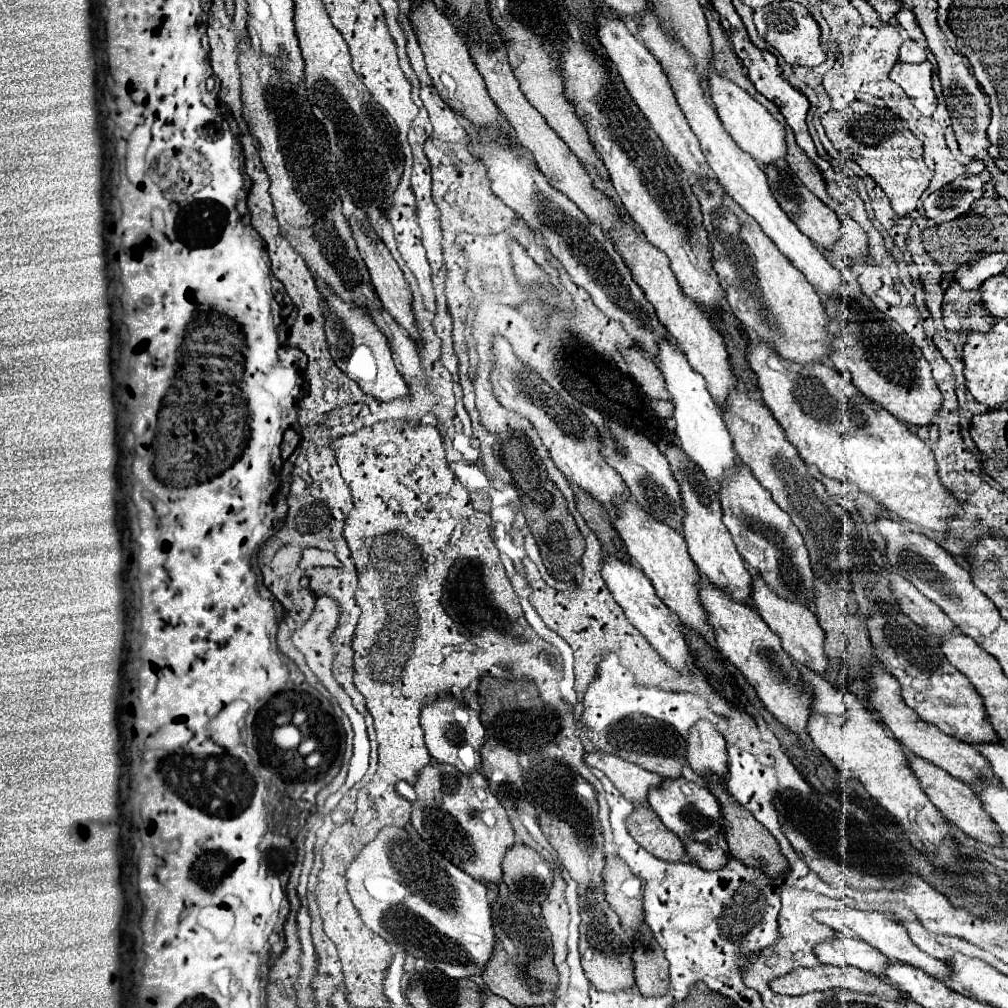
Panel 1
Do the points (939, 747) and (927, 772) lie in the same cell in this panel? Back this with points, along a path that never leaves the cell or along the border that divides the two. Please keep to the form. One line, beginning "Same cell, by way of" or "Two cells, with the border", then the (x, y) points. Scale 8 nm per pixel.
Two cells, with the border (911, 755), (922, 757), (925, 761), (929, 761), (929, 763), (944, 769), (953, 777), (964, 781), (967, 785), (976, 789)

